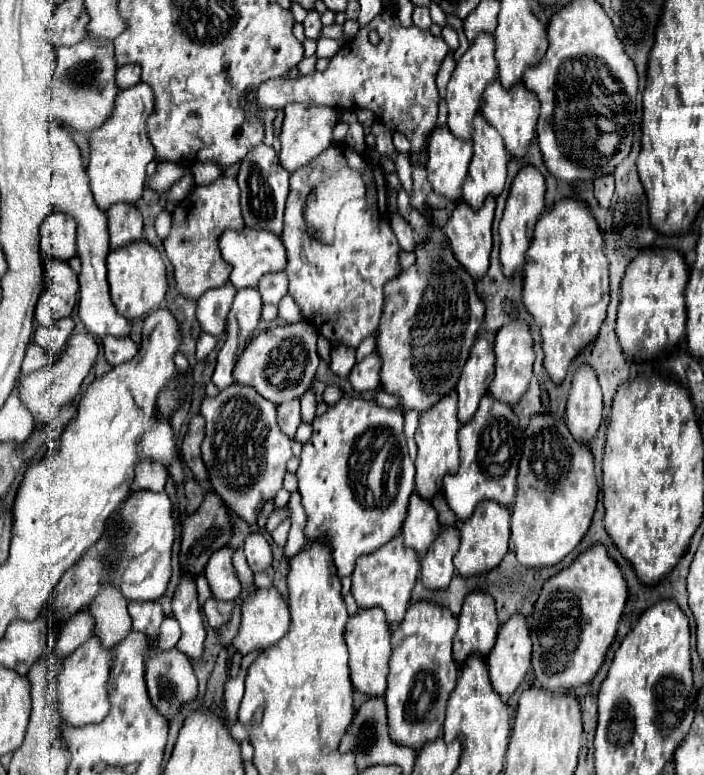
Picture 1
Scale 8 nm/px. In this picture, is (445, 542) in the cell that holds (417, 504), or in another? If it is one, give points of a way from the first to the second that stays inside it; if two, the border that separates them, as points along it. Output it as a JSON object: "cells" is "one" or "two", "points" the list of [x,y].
{"cells":"two","points":[[420,557],[426,554],[426,551],[428,551],[430,545],[436,540],[436,537],[438,537],[442,527]]}

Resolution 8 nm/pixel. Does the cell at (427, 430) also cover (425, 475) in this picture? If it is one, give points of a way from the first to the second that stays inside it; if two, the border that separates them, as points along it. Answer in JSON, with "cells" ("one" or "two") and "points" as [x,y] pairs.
{"cells":"one","points":[[428,469]]}

